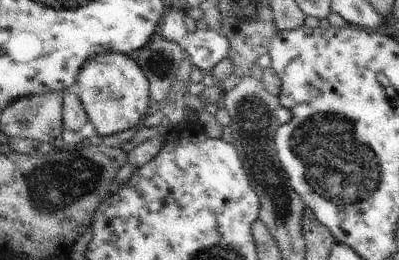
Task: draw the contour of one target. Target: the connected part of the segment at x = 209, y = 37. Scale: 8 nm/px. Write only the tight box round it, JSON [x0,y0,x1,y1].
[185,29,229,72]

